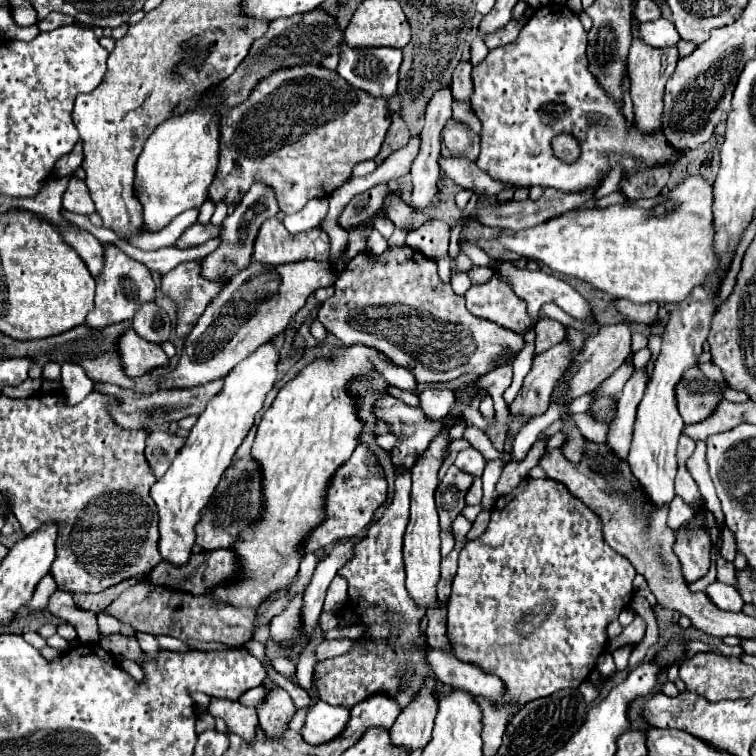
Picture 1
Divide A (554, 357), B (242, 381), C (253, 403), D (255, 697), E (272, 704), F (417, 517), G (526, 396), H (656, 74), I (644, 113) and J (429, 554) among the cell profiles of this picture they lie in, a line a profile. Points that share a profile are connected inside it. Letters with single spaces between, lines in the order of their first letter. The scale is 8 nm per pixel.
A G
B C
D
E
F J
H I

